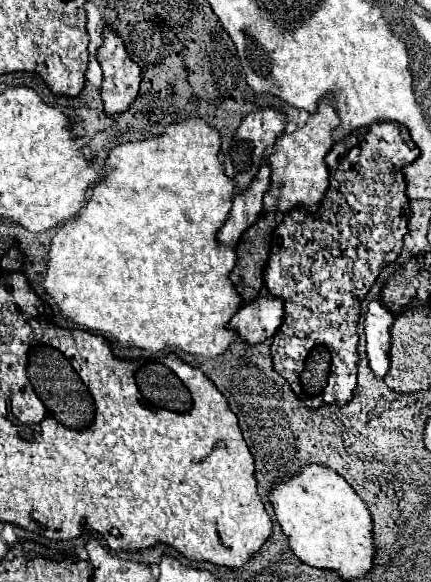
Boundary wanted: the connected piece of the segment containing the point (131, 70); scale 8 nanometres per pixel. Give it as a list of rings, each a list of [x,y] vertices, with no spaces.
[[[115,28],[103,30],[103,46],[97,52],[103,68],[101,98],[107,114],[121,114],[135,100],[141,84],[141,68],[125,50],[125,44]]]

